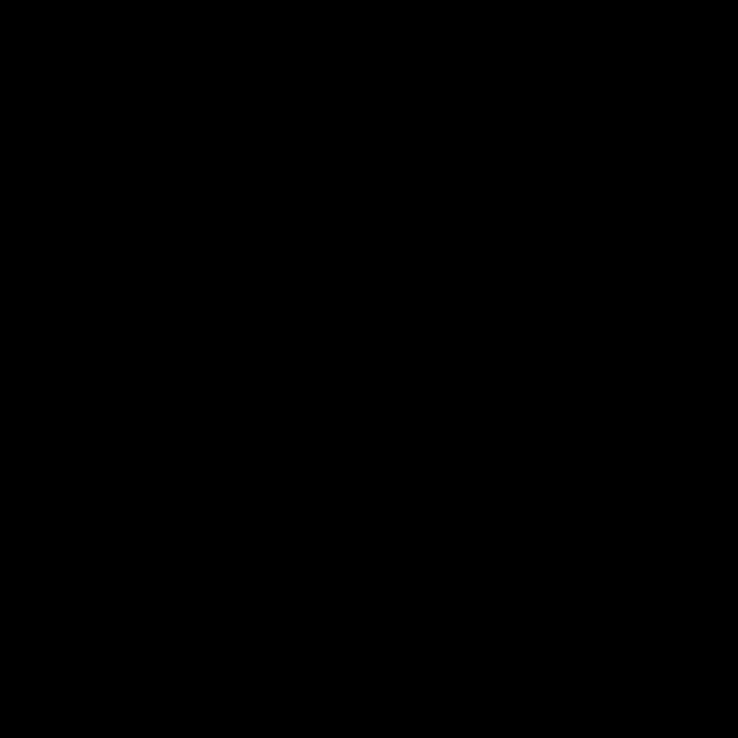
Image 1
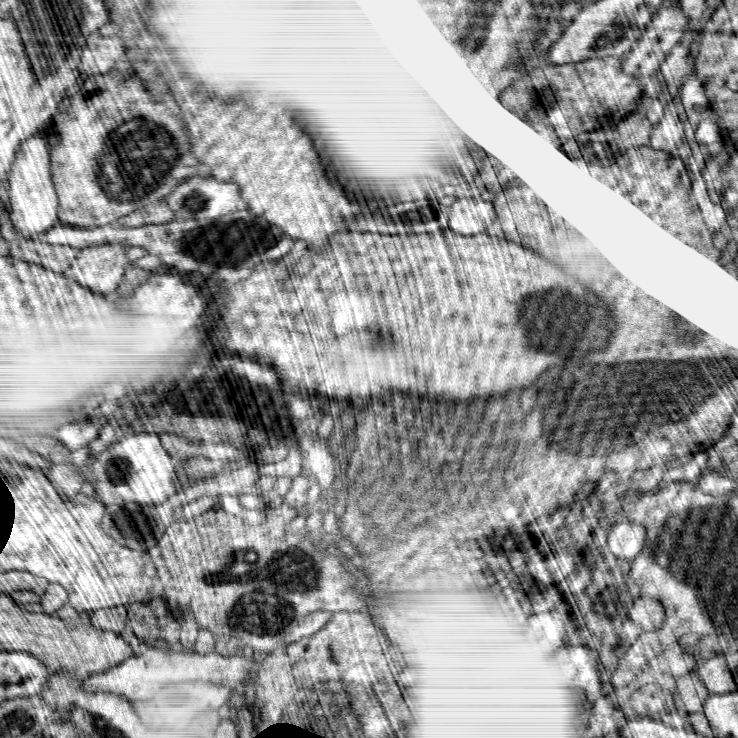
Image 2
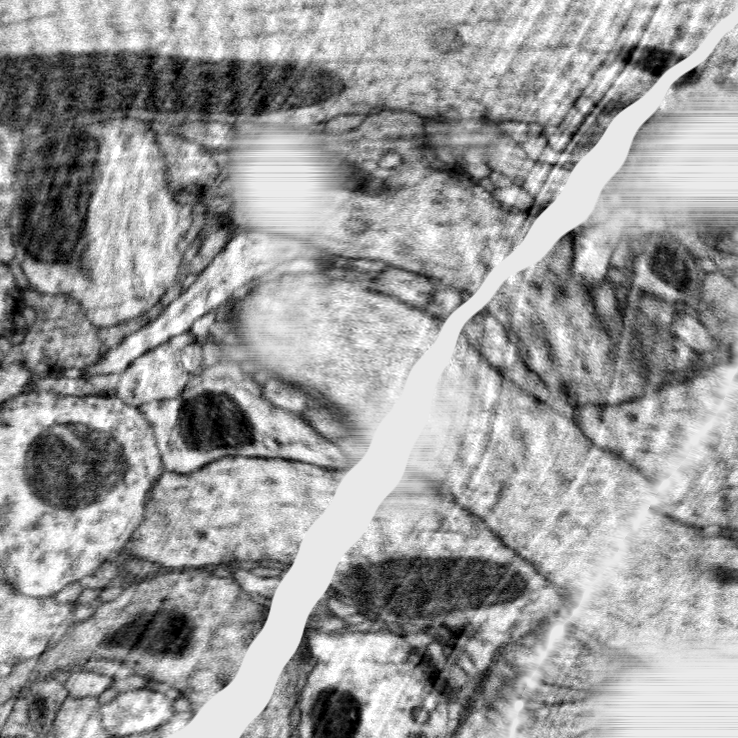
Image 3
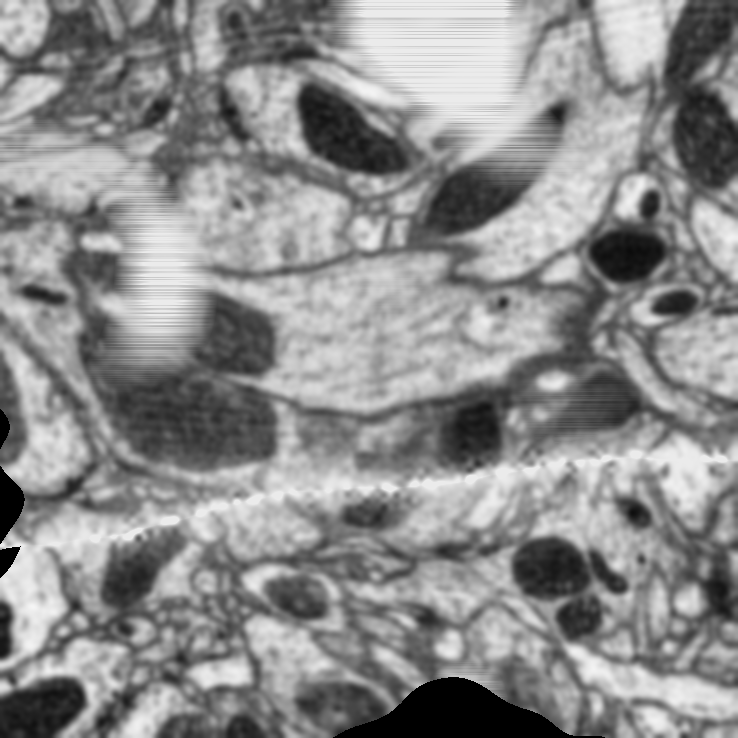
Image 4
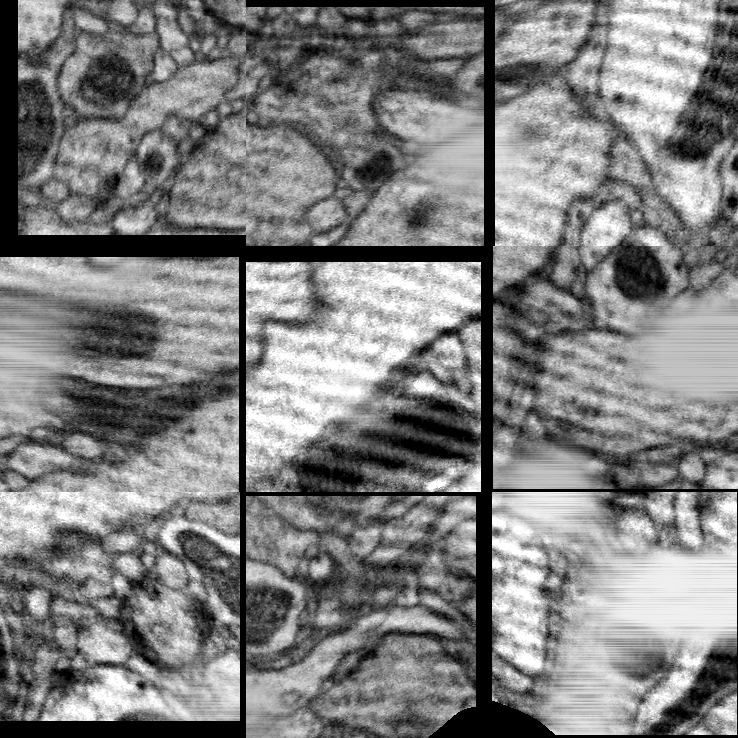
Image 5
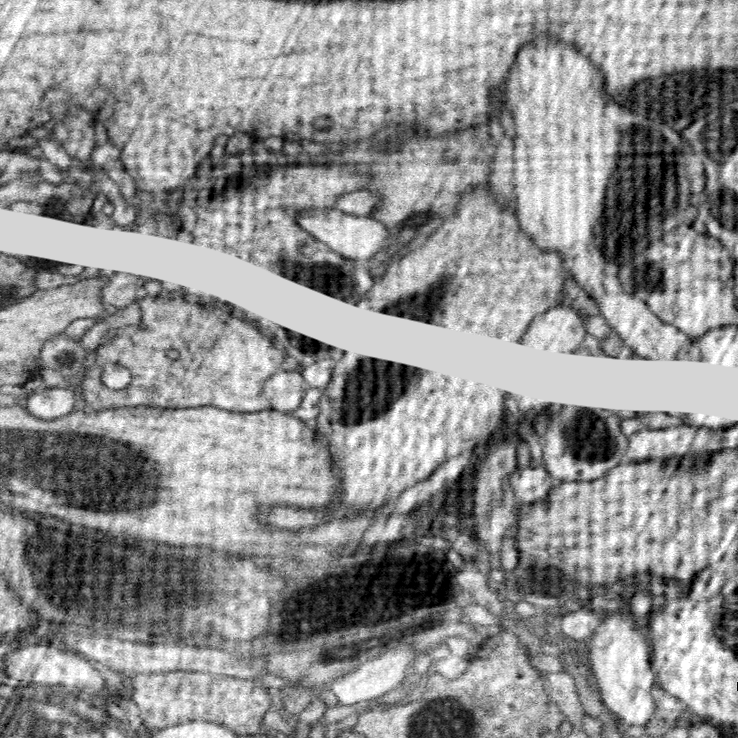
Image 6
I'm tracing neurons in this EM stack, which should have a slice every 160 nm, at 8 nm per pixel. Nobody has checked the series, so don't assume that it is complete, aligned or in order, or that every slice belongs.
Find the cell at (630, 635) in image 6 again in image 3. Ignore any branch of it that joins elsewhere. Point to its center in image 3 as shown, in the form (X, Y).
(132, 713)

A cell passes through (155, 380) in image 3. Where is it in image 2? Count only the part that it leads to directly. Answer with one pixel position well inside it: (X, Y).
(168, 310)

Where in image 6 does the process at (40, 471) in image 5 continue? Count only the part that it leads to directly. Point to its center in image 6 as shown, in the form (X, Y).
(44, 664)

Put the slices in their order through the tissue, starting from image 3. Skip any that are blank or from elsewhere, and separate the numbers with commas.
3, 5, 6, 4, 2

